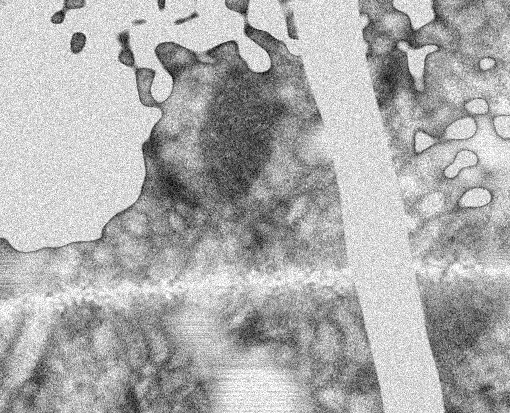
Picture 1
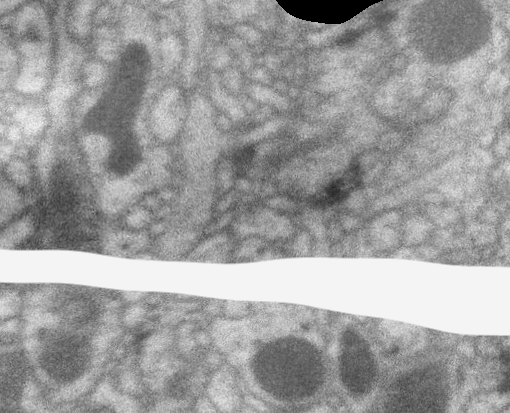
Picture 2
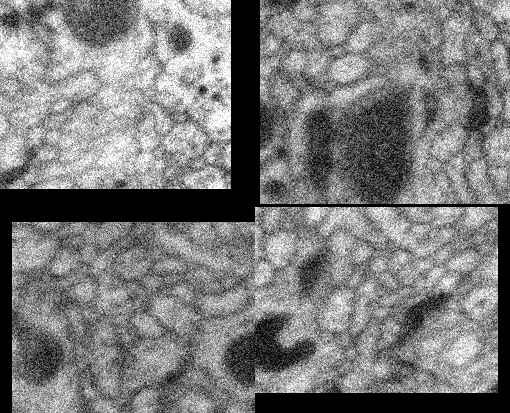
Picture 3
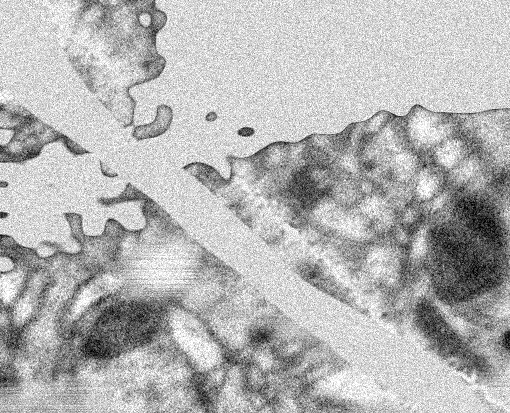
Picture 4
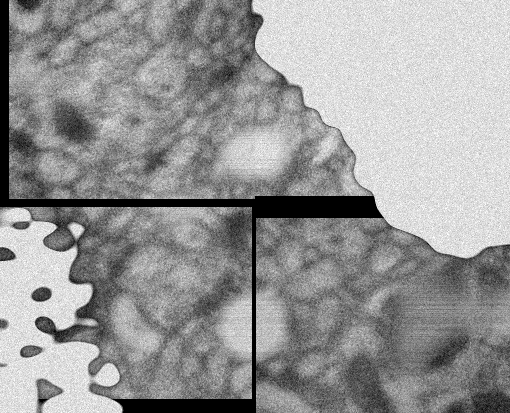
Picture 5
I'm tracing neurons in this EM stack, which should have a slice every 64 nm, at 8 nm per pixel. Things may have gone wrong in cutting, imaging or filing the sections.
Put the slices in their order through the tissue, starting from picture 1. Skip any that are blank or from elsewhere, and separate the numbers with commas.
1, 4, 5, 3, 2

